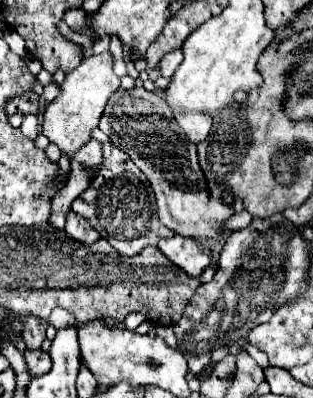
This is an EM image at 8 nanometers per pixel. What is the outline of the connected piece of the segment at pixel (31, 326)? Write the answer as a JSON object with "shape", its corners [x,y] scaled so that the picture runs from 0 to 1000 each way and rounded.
{"shape":[[[83,799],[77,814],[83,814],[83,819],[77,819],[70,849],[77,849],[89,879],[128,879],[134,859],[141,859],[141,849],[147,849],[147,844],[141,844],[141,829],[147,829],[153,809],[141,809],[141,804],[128,804],[128,799]]]}

